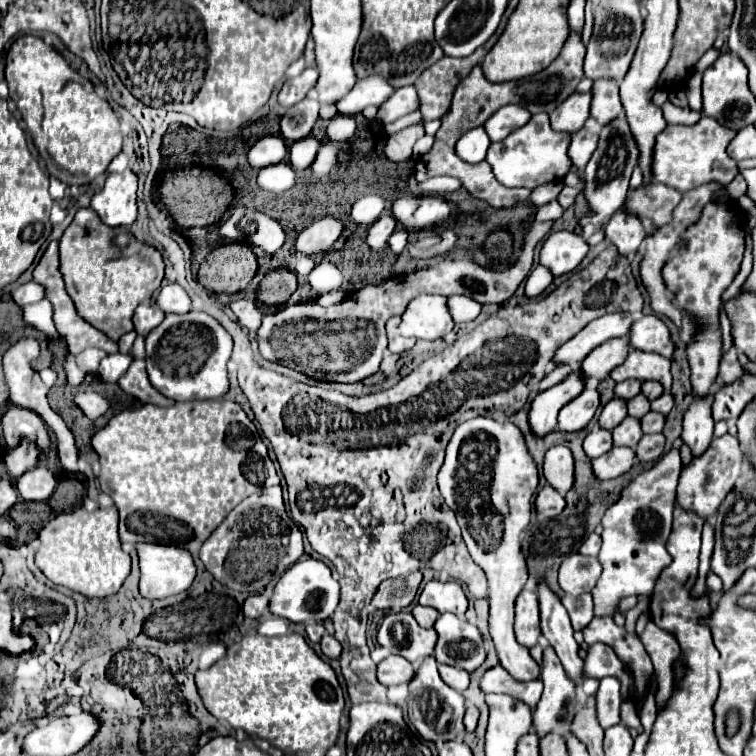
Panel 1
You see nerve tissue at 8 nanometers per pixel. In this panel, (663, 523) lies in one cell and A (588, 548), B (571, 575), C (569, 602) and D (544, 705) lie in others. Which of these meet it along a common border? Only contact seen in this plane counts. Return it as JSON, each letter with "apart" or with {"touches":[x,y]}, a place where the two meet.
{"A":{"touches":[601,544]},"B":{"touches":[600,574]},"C":{"touches":[592,604]},"D":"apart"}

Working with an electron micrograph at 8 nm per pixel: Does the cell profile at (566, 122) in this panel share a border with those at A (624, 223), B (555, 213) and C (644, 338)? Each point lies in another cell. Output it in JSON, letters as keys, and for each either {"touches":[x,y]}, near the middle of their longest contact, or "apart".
{"A":"apart","B":"apart","C":"apart"}

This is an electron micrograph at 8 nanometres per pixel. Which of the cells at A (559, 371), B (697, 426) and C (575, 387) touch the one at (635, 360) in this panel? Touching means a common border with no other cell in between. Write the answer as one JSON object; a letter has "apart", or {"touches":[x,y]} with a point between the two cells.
{"A":"apart","B":"apart","C":"apart"}

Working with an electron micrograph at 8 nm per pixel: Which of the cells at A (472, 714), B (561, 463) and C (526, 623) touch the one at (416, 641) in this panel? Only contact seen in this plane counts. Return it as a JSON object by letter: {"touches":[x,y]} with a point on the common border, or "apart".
{"A":"apart","B":"apart","C":"apart"}

